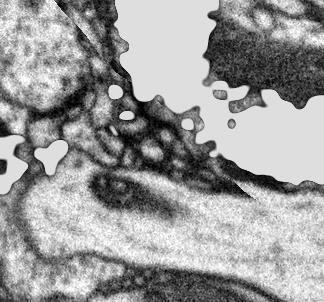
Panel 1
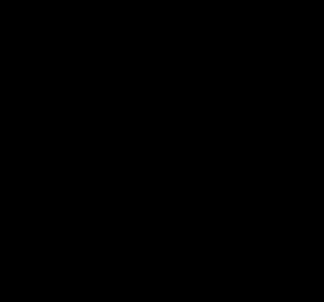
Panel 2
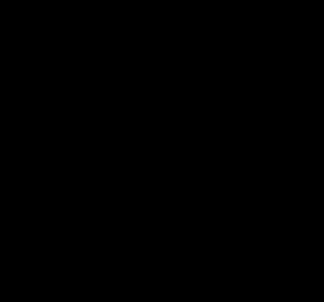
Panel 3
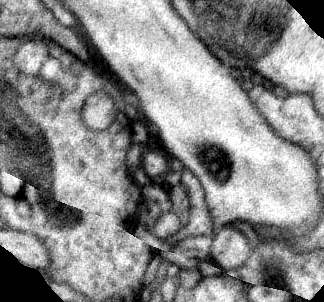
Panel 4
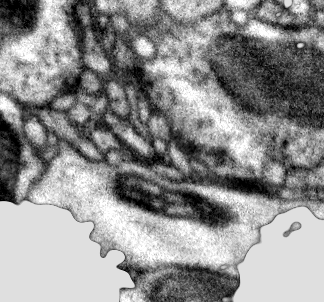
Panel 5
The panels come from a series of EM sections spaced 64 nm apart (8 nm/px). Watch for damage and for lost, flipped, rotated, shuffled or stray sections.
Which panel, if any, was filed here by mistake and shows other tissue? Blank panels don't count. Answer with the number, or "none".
none

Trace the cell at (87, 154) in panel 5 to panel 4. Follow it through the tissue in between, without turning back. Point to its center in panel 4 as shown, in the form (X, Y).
(200, 223)

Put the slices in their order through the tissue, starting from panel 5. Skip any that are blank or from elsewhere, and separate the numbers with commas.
5, 1, 4

